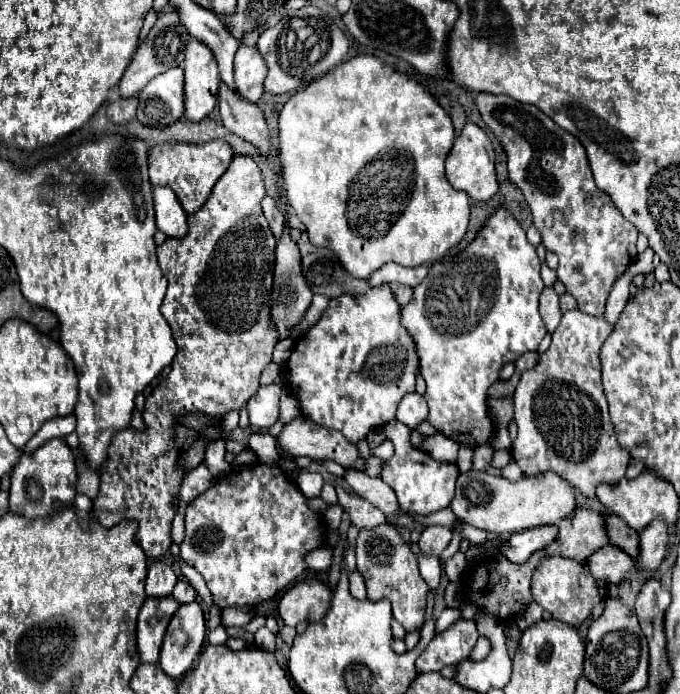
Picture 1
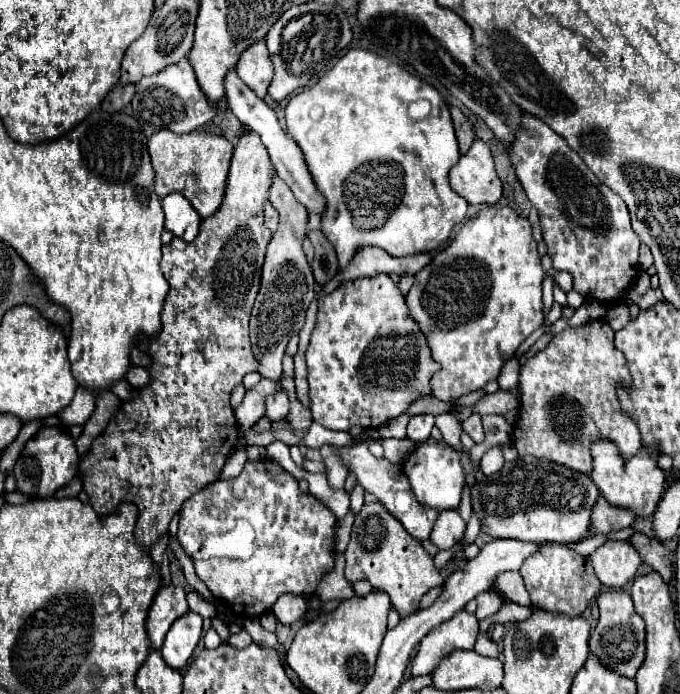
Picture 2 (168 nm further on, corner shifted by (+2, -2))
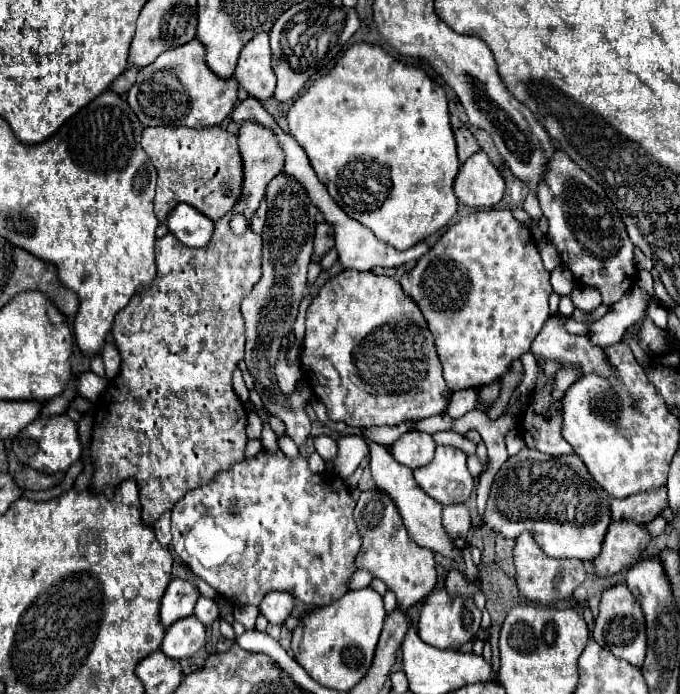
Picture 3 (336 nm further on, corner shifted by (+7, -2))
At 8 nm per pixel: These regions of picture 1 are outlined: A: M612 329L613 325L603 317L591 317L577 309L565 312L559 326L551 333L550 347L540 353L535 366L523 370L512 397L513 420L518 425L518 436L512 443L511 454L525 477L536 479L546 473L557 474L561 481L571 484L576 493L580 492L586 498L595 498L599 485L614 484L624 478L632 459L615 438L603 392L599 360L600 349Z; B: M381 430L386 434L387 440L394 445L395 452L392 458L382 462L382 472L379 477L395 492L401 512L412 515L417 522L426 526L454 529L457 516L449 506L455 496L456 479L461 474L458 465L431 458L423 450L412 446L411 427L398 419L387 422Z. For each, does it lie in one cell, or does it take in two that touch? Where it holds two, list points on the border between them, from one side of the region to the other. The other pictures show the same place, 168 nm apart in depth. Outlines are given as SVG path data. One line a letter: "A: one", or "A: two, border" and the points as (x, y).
A: one
B: two, border (448, 507), (438, 509), (425, 516), (412, 515)

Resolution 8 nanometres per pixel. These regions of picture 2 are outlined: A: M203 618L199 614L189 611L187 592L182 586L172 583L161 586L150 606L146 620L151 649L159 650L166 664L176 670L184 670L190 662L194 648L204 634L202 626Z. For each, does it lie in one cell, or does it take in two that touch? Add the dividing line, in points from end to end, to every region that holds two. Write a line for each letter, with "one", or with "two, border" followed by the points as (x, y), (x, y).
A: two, border (188, 611), (169, 626), (159, 649)

